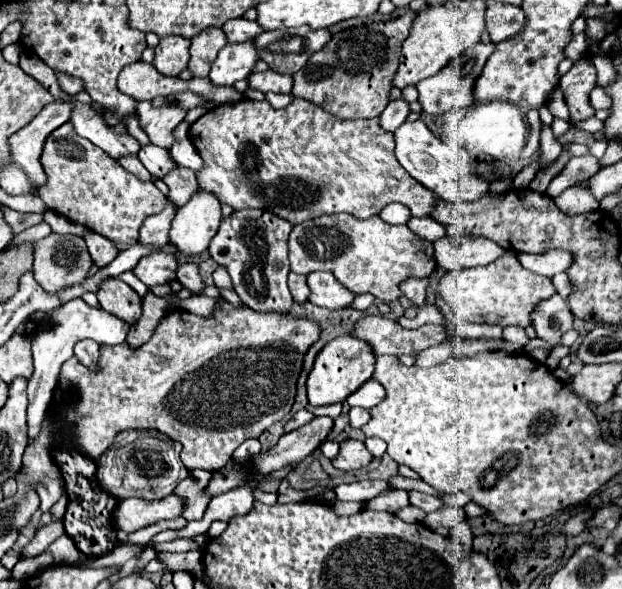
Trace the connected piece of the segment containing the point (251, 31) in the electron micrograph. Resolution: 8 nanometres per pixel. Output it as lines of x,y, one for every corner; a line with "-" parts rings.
235,18
235,20
229,20
227,24
223,24
223,32
227,34
229,42
245,42
245,40
253,40
255,36
259,36
265,30
259,28
259,22
255,22
255,20

